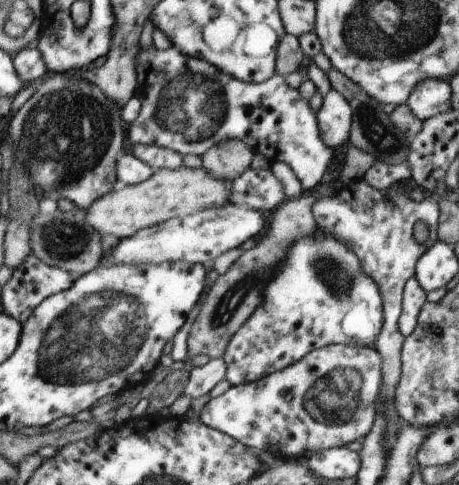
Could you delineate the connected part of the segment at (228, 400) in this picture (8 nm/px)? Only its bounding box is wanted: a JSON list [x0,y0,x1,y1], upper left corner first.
[199,344,382,460]

